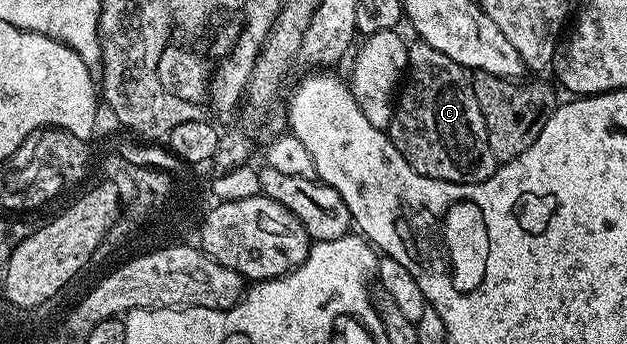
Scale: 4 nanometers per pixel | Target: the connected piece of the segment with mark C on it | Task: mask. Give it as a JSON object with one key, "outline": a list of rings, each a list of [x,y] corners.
{"outline":[[[422,40],[413,42],[408,45],[406,76],[386,130],[389,139],[418,175],[459,185],[488,181],[496,173],[498,162],[494,151],[490,151],[469,70]]]}

